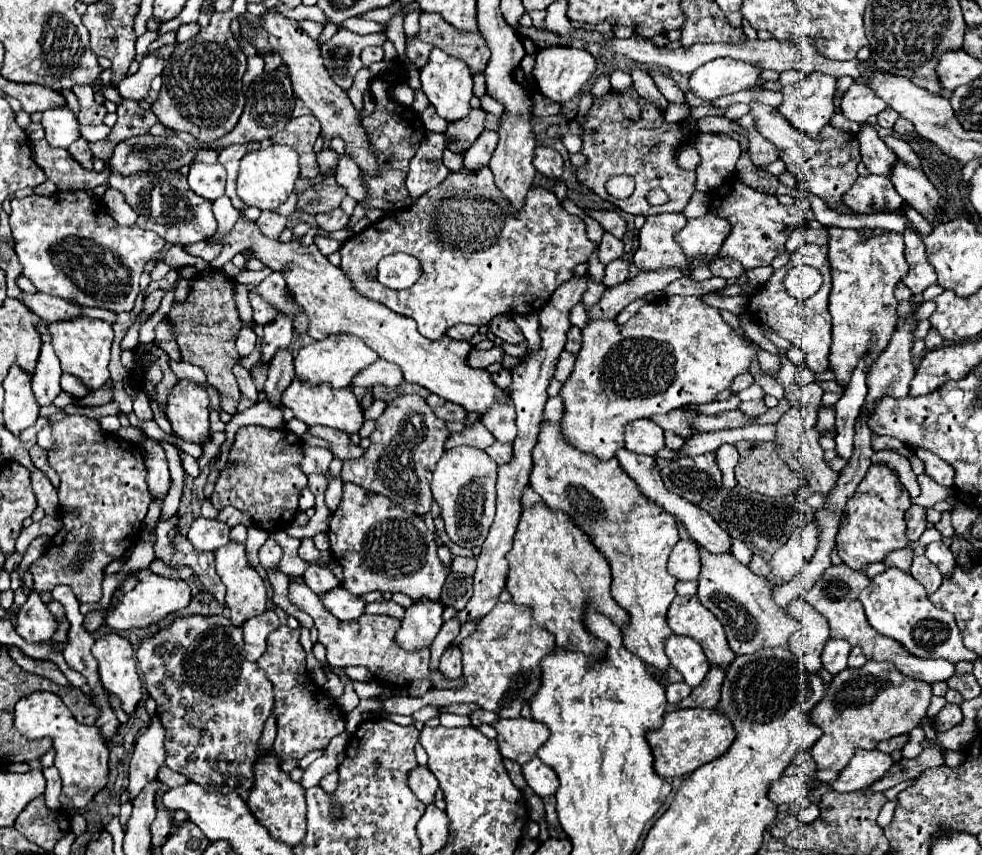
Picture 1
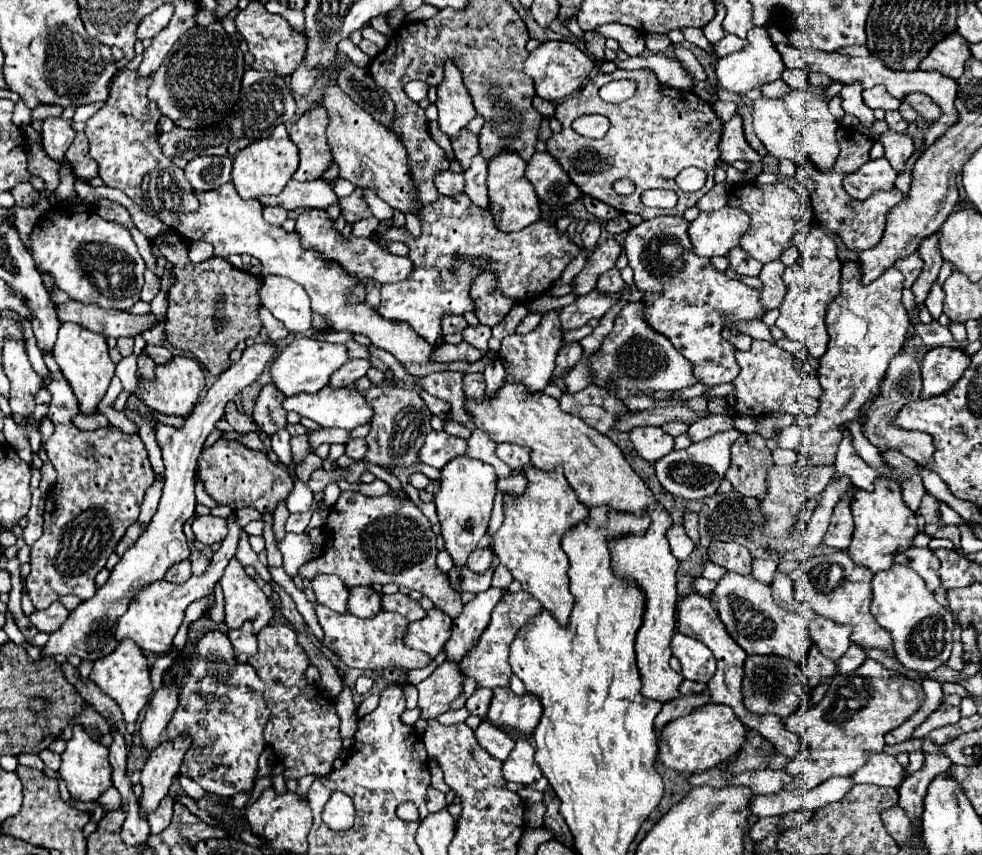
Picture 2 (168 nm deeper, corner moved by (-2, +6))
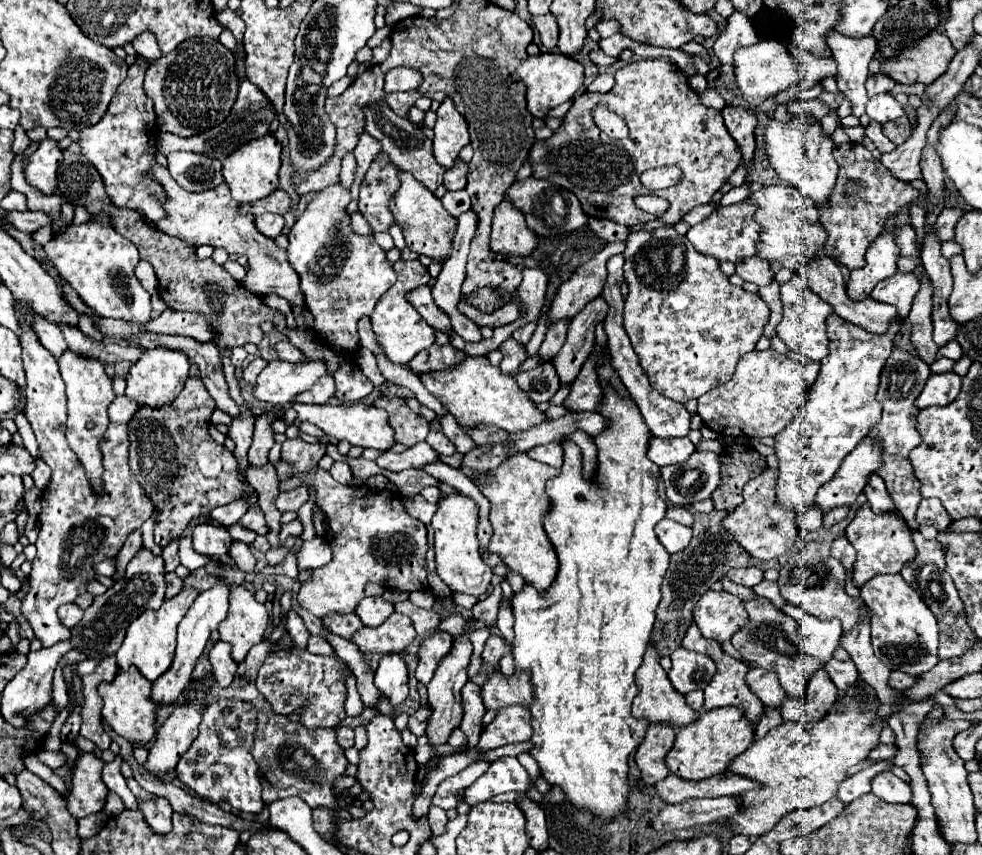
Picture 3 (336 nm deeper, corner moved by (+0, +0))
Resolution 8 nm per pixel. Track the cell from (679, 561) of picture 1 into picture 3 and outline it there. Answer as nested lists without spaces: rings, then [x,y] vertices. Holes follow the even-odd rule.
[[[668,518],[660,520],[654,530],[656,530],[658,540],[662,542],[662,546],[670,554],[682,552],[682,548],[686,548],[686,544],[690,544],[690,540],[692,540],[692,528],[682,526],[682,524],[678,524],[674,520],[668,520]]]

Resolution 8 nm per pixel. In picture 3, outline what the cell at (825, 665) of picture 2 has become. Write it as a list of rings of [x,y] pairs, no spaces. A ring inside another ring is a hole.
[[[820,668],[818,672],[814,672],[806,690],[806,704],[804,704],[806,720],[810,722],[820,720],[836,702],[836,696],[838,688],[834,688],[834,682],[830,680],[830,676],[826,676],[826,670]]]

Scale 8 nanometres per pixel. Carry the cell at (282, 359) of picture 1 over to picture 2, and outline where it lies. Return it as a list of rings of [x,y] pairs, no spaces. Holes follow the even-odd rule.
[[[272,382],[264,386],[258,394],[252,418],[266,436],[272,436],[274,432],[286,426],[286,410],[282,408],[282,402],[284,402],[284,396],[280,396],[280,390],[276,390]]]

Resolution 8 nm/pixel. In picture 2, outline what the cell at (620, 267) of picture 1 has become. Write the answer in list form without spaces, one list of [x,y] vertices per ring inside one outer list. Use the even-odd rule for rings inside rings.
[[[612,268],[608,272],[604,272],[600,278],[598,278],[598,286],[596,290],[598,292],[604,292],[604,294],[616,294],[620,290],[624,290],[624,280],[620,276],[620,270],[618,268]]]

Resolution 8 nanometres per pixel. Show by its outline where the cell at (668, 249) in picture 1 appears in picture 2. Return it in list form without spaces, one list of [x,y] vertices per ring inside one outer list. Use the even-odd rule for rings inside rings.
[[[658,216],[652,220],[644,220],[640,226],[628,230],[624,240],[624,252],[628,258],[628,266],[634,270],[636,288],[644,294],[644,320],[658,334],[666,336],[670,344],[694,366],[692,374],[700,384],[716,386],[724,382],[732,382],[740,368],[734,358],[734,346],[722,338],[722,328],[734,322],[752,322],[760,320],[766,314],[766,308],[760,302],[760,290],[746,286],[740,280],[730,280],[724,272],[718,272],[708,258],[700,258],[692,242],[688,238],[688,222],[682,216]]]

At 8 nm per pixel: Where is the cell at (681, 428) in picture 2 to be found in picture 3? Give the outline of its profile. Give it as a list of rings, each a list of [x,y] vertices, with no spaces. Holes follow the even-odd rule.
[[[612,256],[608,260],[608,282],[606,282],[606,288],[602,290],[602,296],[606,298],[606,302],[610,306],[610,310],[608,310],[608,314],[606,314],[602,324],[604,324],[606,336],[608,336],[608,350],[612,354],[612,366],[618,372],[618,376],[622,378],[624,386],[630,390],[630,396],[636,402],[636,406],[640,408],[640,412],[644,416],[644,422],[648,424],[652,436],[658,436],[658,438],[686,436],[690,432],[690,414],[688,414],[688,410],[680,402],[674,402],[674,400],[662,396],[658,390],[650,388],[648,376],[642,372],[642,366],[638,364],[638,356],[636,356],[636,352],[634,352],[634,348],[630,344],[630,338],[626,336],[626,330],[622,326],[622,308],[624,308],[624,298],[620,294],[622,264],[624,264],[622,256]]]

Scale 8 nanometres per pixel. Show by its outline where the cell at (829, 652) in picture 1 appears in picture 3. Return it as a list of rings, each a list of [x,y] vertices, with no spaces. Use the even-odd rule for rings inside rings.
[[[784,604],[782,612],[796,620],[800,634],[804,636],[804,652],[826,664],[832,658],[834,650],[840,646],[840,620],[818,620],[816,616],[810,616],[808,612],[792,604]]]

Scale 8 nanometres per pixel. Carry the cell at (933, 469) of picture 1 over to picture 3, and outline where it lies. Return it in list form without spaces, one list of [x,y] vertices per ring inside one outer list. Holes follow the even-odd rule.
[[[894,348],[892,356],[888,358],[886,366],[882,368],[880,388],[876,394],[878,402],[882,404],[882,410],[884,410],[882,422],[872,430],[872,434],[868,434],[870,438],[880,440],[882,452],[886,452],[890,456],[908,456],[922,442],[922,438],[914,426],[914,416],[918,414],[914,400],[922,392],[928,376],[930,376],[930,366],[926,362],[922,362],[918,356],[912,356],[900,348]]]

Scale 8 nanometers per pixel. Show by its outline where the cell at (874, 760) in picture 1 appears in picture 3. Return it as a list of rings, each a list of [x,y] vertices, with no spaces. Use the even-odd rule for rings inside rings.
[[[890,770],[874,776],[872,792],[878,798],[886,800],[886,802],[902,802],[902,804],[906,804],[912,798],[910,786],[904,780],[900,780],[898,776],[894,776]]]

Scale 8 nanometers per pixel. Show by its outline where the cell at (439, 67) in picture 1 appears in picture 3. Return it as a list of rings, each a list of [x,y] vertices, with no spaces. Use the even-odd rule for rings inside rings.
[[[450,96],[444,98],[440,108],[436,110],[438,120],[434,126],[434,156],[438,164],[450,168],[460,154],[462,146],[470,142],[468,124],[464,116],[454,108]]]

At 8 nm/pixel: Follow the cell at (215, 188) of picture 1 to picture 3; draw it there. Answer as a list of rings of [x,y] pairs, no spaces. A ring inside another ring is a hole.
[[[194,152],[168,154],[168,170],[172,178],[190,192],[206,192],[224,182],[222,164],[216,158]]]

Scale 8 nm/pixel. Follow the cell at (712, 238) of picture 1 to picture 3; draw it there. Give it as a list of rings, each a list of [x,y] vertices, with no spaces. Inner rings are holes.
[[[740,202],[732,206],[724,206],[714,210],[704,222],[692,226],[686,234],[686,238],[692,242],[692,246],[706,256],[712,256],[716,260],[726,262],[740,262],[748,256],[756,254],[756,238],[758,238],[758,224],[752,220],[754,206],[750,202]]]

